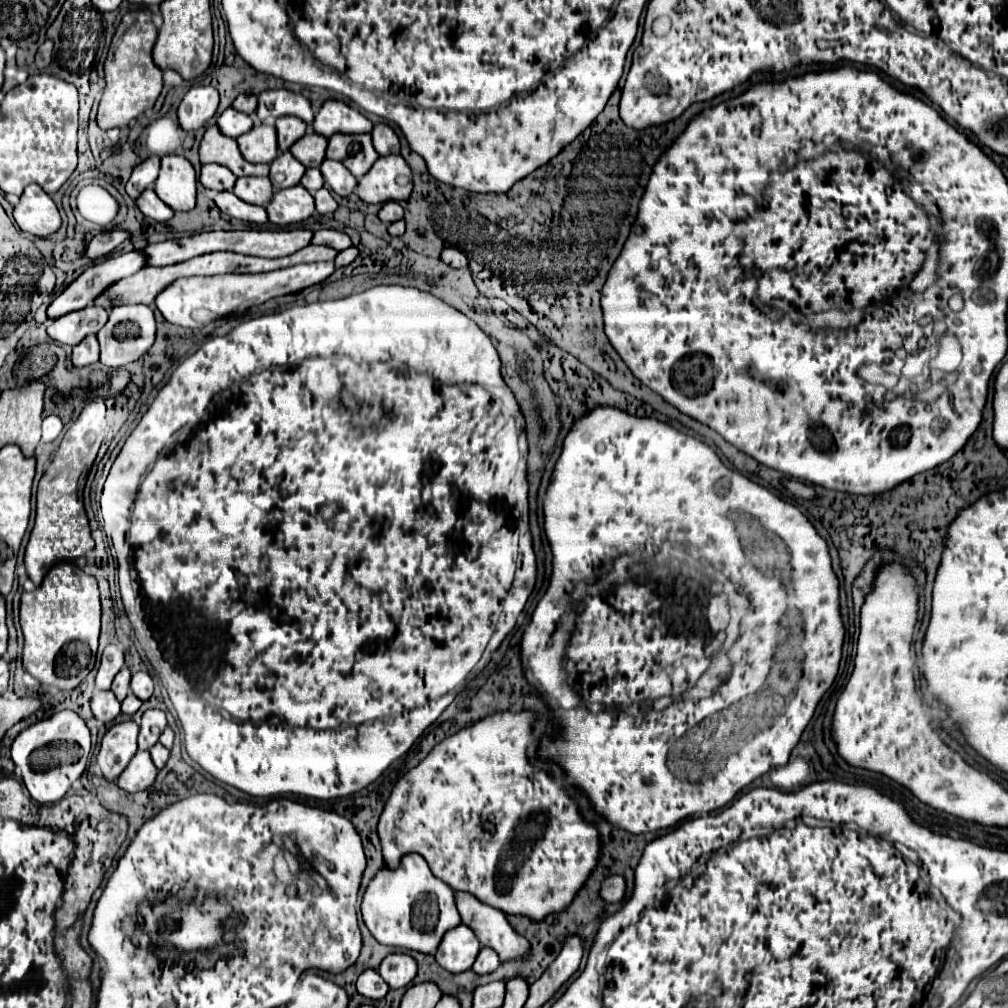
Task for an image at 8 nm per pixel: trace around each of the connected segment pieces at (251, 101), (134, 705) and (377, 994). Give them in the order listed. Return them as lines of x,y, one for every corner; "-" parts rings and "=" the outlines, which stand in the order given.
238,95
232,107
246,115
252,115
256,111
256,95
=
130,693
130,695
122,701
122,713
124,713
124,715
134,715
134,713
140,709
140,705
142,705
142,701
140,701
134,693
=
368,969
368,971
364,971
364,973
358,977
356,989
358,989
360,995
364,995
364,997
368,997
368,999
372,999
372,1001
378,1001
378,999
382,999
382,997
388,993
390,987
384,983
384,979
378,975
378,971

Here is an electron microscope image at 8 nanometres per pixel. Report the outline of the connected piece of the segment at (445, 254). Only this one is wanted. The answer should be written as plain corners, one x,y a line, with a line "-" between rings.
454,247
444,249
444,251
442,251
442,259
444,259
444,263
448,263
450,267
456,267
456,269
468,267
468,259
466,259
466,255
464,255
462,251
454,249

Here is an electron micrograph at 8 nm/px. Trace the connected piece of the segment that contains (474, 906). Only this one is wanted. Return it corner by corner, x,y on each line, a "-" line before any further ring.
456,893
456,907
462,915
464,925
474,931
482,947
490,947
498,953
500,963
516,961
530,953
528,939
512,929
504,913
480,903
468,893

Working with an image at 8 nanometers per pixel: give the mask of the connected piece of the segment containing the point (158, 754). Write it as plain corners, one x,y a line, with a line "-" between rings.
156,743
152,749
150,749
150,755
152,755
152,761
156,765
156,769
162,769
170,757
170,751
166,747
162,747
160,743

